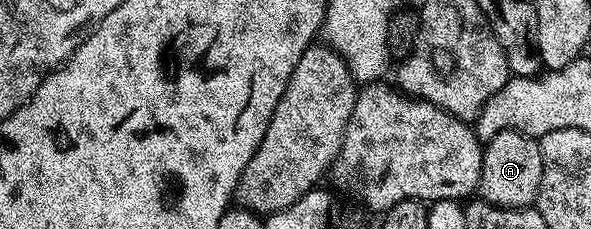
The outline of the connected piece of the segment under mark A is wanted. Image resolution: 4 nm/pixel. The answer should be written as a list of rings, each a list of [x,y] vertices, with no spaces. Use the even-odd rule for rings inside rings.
[[[516,130],[497,132],[483,147],[478,197],[490,206],[504,206],[510,210],[530,207],[541,184],[541,148],[536,139]]]

